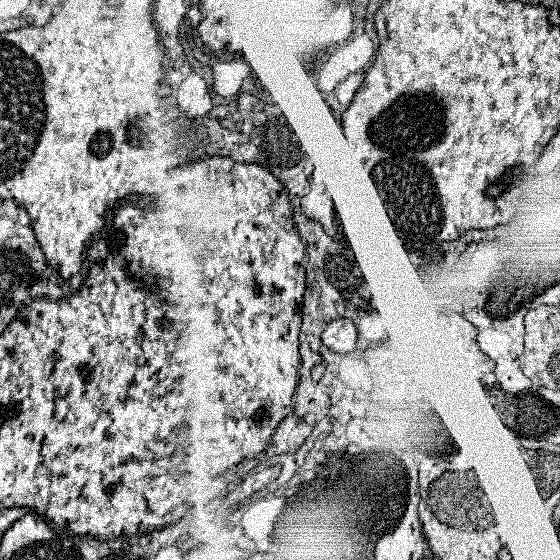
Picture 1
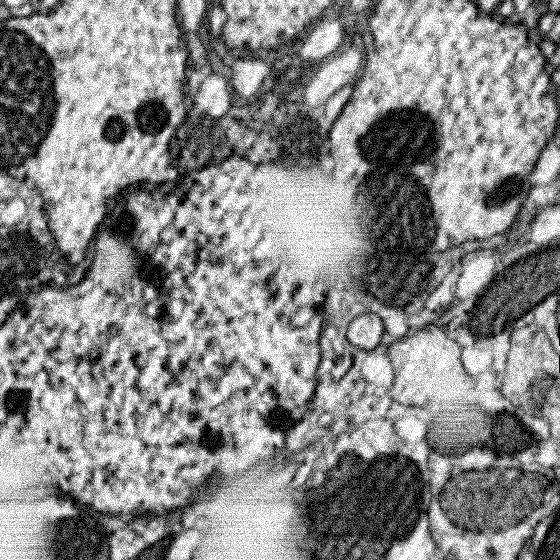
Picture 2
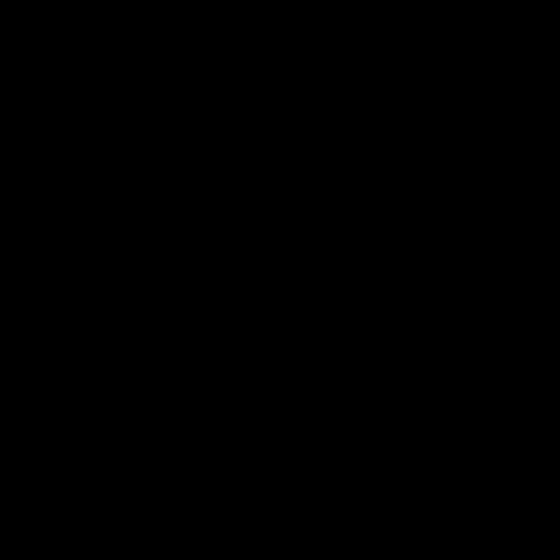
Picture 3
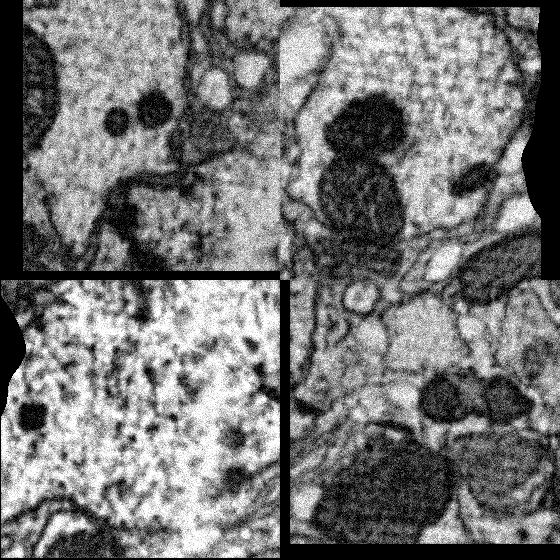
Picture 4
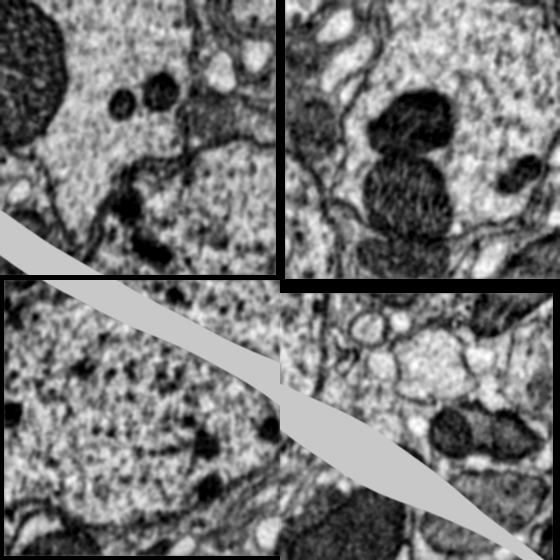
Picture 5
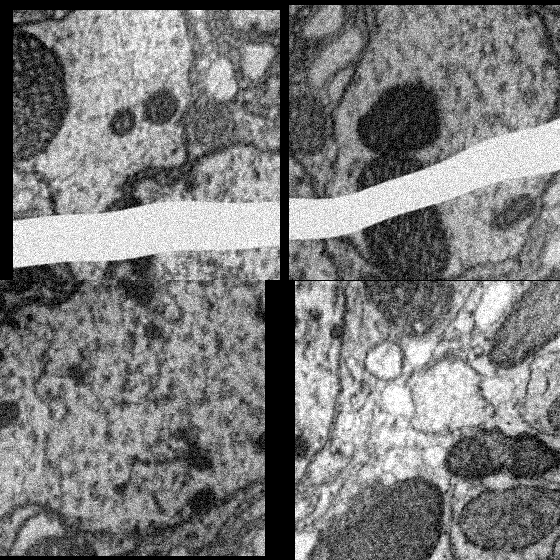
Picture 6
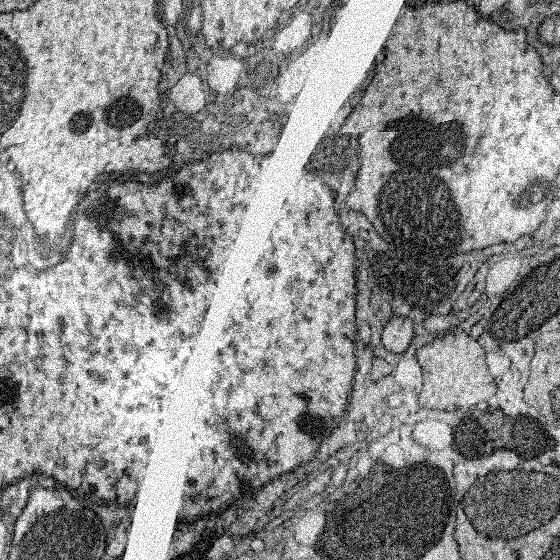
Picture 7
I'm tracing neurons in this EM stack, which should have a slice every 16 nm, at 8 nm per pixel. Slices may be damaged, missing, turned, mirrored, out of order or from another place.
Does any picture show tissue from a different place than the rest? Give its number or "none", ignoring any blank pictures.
none

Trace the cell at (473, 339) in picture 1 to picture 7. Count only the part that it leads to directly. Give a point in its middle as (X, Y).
(454, 371)

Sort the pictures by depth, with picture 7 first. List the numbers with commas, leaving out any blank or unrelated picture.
7, 4, 2, 5, 6, 1

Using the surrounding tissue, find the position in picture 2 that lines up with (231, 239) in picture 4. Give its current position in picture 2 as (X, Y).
(225, 245)

